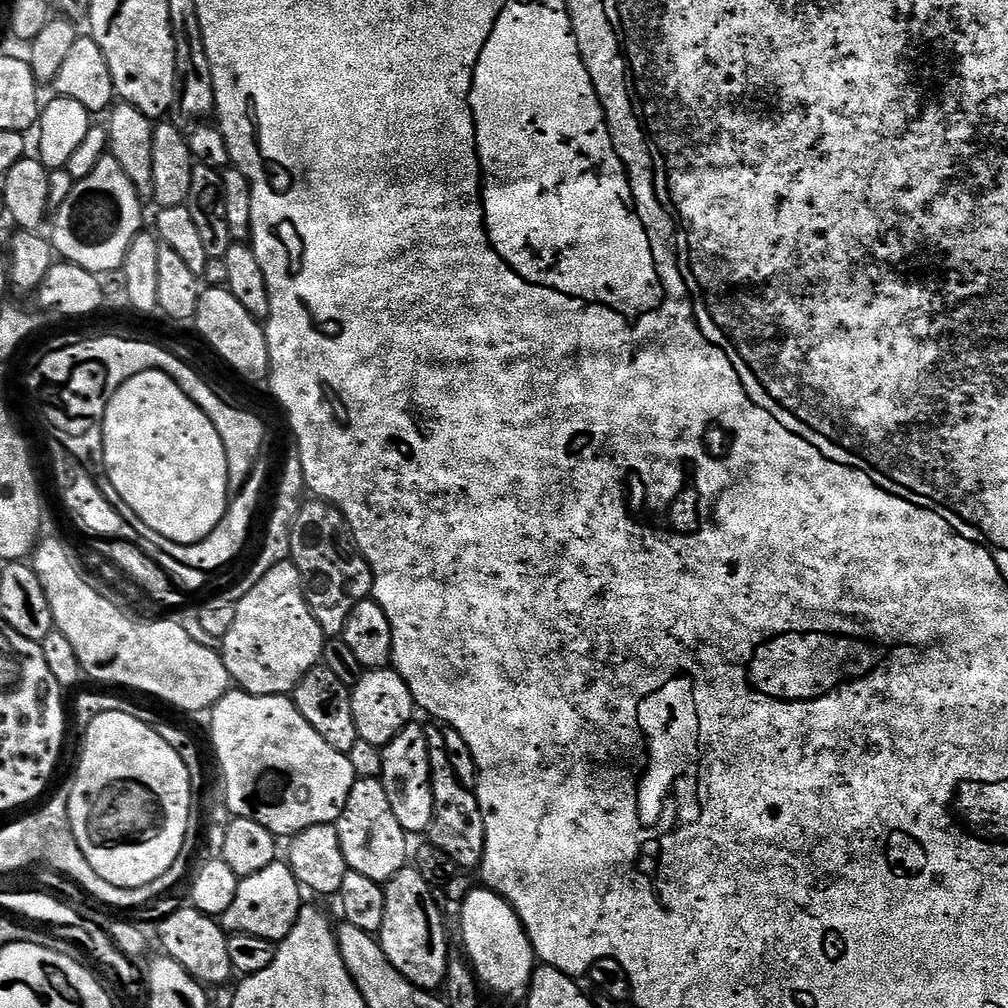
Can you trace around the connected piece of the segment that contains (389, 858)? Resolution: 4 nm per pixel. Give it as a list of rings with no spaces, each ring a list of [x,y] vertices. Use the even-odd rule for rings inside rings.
[[[357,779],[350,790],[346,810],[342,810],[335,825],[338,842],[342,842],[342,854],[346,854],[351,871],[366,874],[366,878],[374,878],[374,882],[385,885],[409,863],[410,836],[402,830],[402,826],[398,826],[398,818],[394,818],[394,810],[390,810],[390,798],[384,789],[383,779]]]

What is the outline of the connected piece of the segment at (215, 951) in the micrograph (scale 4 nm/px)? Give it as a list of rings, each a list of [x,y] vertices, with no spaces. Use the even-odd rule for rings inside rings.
[[[185,906],[177,912],[172,912],[160,924],[160,944],[163,951],[188,971],[195,980],[199,980],[205,986],[211,984],[224,984],[234,976],[232,963],[230,962],[230,950],[228,949],[229,933],[225,932],[219,919],[202,914],[197,908]]]

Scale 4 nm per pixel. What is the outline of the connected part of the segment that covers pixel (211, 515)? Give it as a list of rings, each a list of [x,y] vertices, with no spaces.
[[[164,372],[132,376],[108,399],[104,415],[104,466],[114,490],[122,494],[122,502],[134,510],[140,523],[170,542],[202,542],[222,522],[228,509],[230,485],[222,438],[214,430],[214,422]]]

